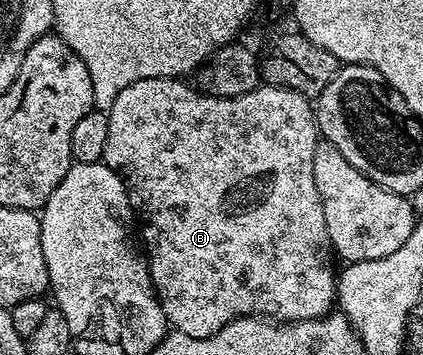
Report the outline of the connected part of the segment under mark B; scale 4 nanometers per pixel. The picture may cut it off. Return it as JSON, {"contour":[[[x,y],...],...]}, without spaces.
{"contour":[[[168,76],[143,78],[119,90],[113,104],[107,109],[107,146],[103,157],[104,164],[116,169],[125,184],[130,206],[139,221],[140,239],[145,239],[143,248],[147,253],[150,278],[153,280],[158,301],[162,304],[163,314],[168,320],[168,327],[191,338],[207,338],[241,316],[260,316],[278,322],[292,322],[314,320],[334,311],[337,276],[327,258],[329,235],[323,218],[323,202],[315,186],[315,150],[319,143],[319,133],[315,108],[310,97],[290,88],[276,86],[262,86],[251,90],[251,94],[239,94],[235,98],[205,96],[196,87],[189,85],[188,88],[185,83],[184,79]]]}

